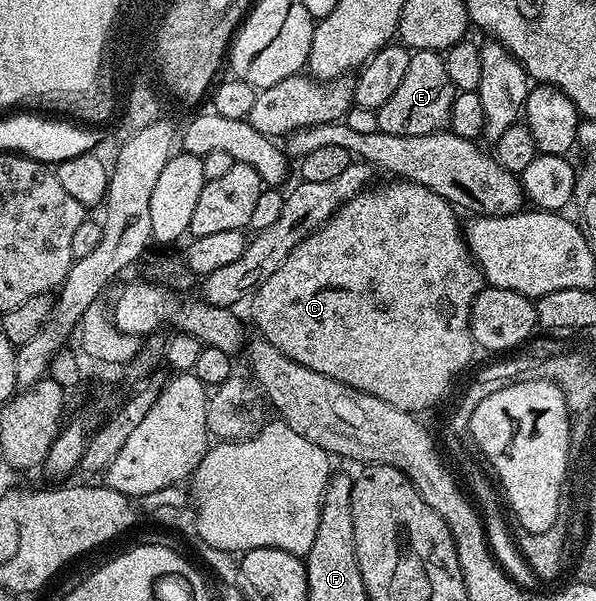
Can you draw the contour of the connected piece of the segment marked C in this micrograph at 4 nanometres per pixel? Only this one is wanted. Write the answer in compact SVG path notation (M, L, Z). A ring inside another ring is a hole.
M395 178L394 183L382 183L371 186L352 197L331 217L320 229L312 232L307 239L300 241L292 253L264 281L259 285L249 300L250 315L258 326L257 334L267 339L284 357L304 365L308 369L316 369L316 373L324 373L324 377L332 377L344 385L357 391L368 393L372 397L380 397L380 401L388 401L388 405L396 405L396 409L404 409L411 413L422 413L425 407L430 407L450 387L454 375L458 375L470 363L470 358L476 352L476 344L470 332L470 314L474 299L482 291L484 280L482 270L470 255L466 245L463 224L458 224L459 212L453 203L440 197L432 189L419 183L412 183L409 179Z

